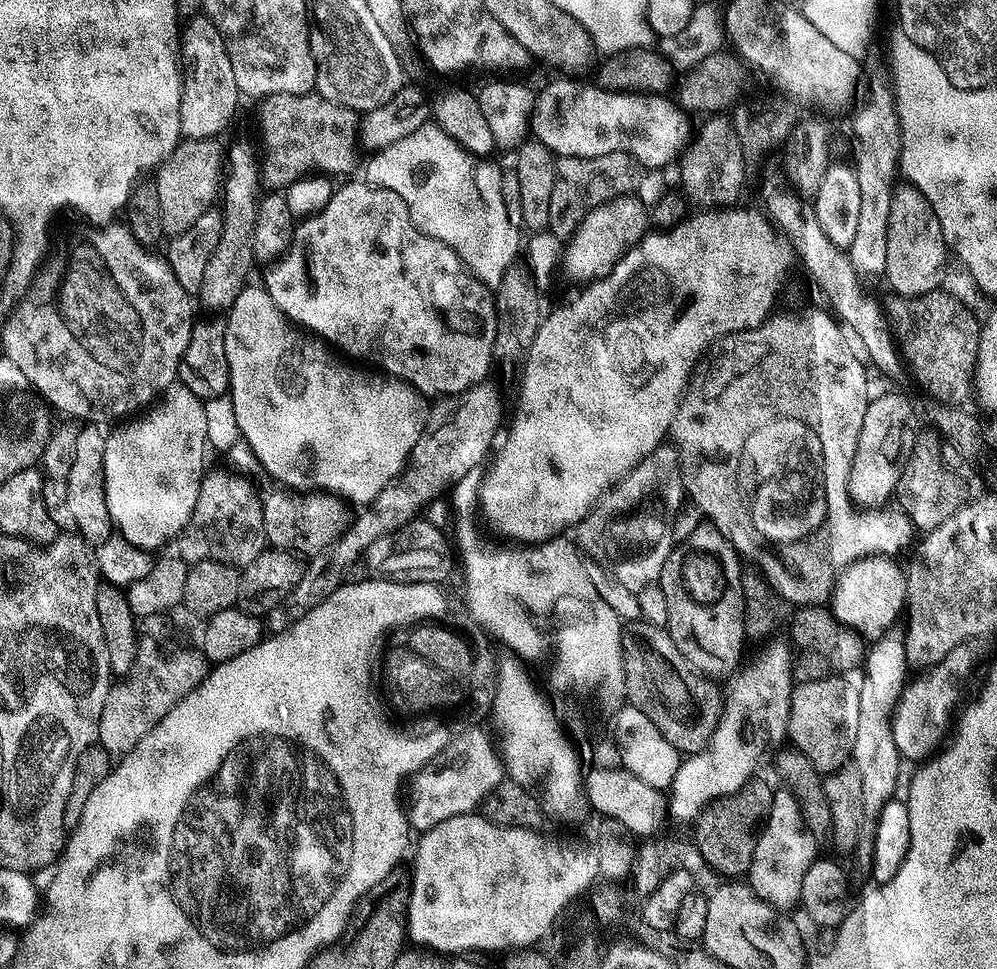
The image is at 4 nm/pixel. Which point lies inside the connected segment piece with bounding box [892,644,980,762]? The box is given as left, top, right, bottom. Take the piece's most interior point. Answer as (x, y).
(924, 713)

